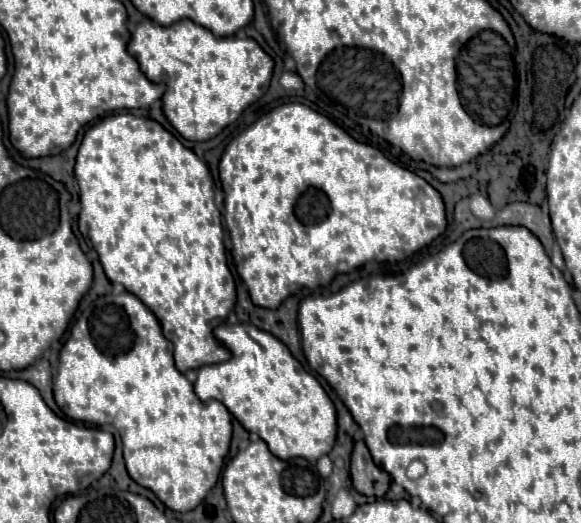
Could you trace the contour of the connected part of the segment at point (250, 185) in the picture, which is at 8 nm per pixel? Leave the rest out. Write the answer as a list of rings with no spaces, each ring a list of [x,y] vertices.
[[[290,102],[290,104],[278,106],[276,110],[268,112],[258,122],[248,126],[238,138],[234,138],[228,144],[226,152],[222,154],[220,180],[222,180],[224,194],[226,194],[226,198],[224,198],[224,208],[226,208],[224,222],[228,226],[228,230],[230,230],[230,238],[232,238],[232,246],[234,246],[232,254],[234,254],[234,260],[236,260],[238,274],[246,282],[252,302],[256,306],[264,306],[264,308],[278,308],[280,302],[284,300],[284,296],[288,294],[288,290],[286,290],[288,284],[298,284],[298,286],[306,286],[306,288],[328,286],[330,280],[336,274],[352,272],[354,268],[362,266],[368,260],[400,262],[400,260],[412,256],[414,252],[418,252],[420,248],[428,246],[448,226],[448,222],[446,222],[446,206],[444,206],[444,200],[442,200],[442,196],[440,196],[440,192],[436,188],[432,188],[424,178],[416,176],[414,172],[398,166],[392,160],[388,160],[378,148],[354,140],[346,130],[342,130],[330,118],[326,118],[324,114],[320,114],[320,112],[308,108],[306,104],[300,104],[300,102]]]

